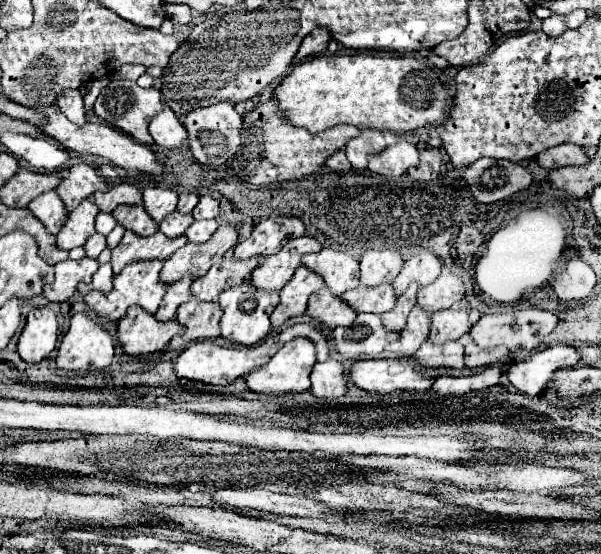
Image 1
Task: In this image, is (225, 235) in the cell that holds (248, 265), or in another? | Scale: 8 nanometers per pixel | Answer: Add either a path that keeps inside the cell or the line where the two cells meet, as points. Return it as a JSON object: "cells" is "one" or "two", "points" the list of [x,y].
{"cells":"two","points":[[193,279],[205,276],[206,272],[208,272],[208,270],[210,270],[210,268],[214,266],[214,264],[220,263],[229,251],[233,251]]}

